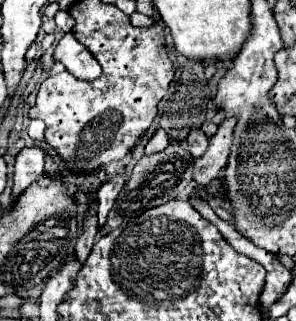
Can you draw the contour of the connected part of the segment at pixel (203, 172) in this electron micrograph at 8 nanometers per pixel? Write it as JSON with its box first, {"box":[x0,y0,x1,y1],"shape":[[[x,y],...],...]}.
{"box":[194,117,238,187],"shape":[[[228,117],[218,125],[218,131],[210,137],[210,147],[206,149],[206,153],[198,159],[194,159],[194,179],[196,179],[196,187],[204,187],[208,185],[214,177],[220,177],[226,163],[228,163],[228,155],[232,149],[232,137],[234,137],[234,129],[236,129],[238,119],[236,117]]]}

